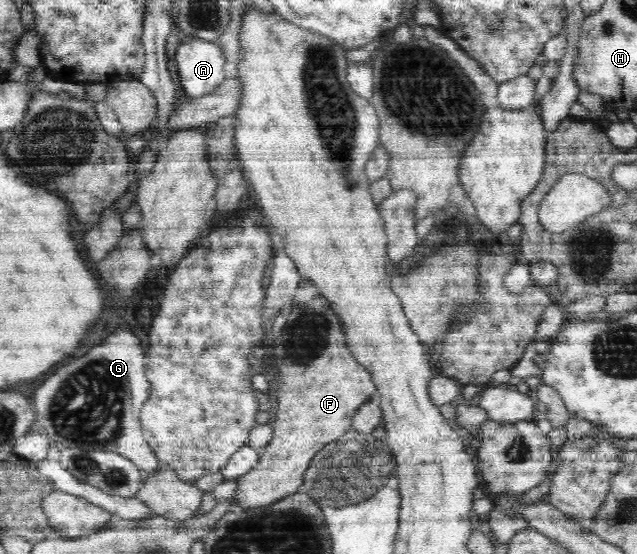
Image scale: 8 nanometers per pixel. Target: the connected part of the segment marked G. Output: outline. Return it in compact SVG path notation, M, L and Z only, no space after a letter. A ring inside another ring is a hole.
M119 329L111 337L107 337L101 347L93 347L87 355L75 361L75 365L65 365L57 369L47 381L43 381L35 395L31 399L36 419L39 419L41 427L49 433L51 441L61 443L61 439L71 441L71 445L79 449L89 449L95 451L108 451L119 453L139 468L139 471L145 472L146 475L154 475L163 465L159 458L153 454L151 448L143 441L141 433L141 421L139 413L141 407L147 401L147 393L151 391L149 381L145 379L145 351L141 347L139 338L131 332L130 329Z

